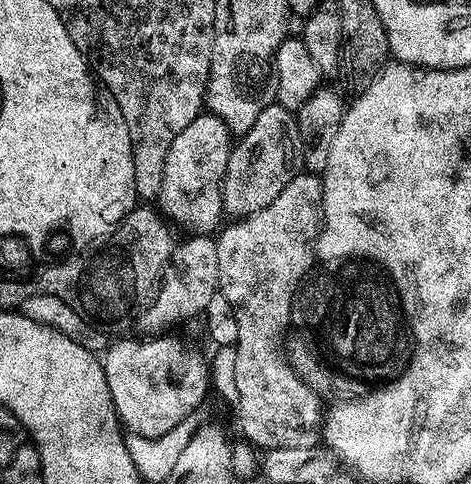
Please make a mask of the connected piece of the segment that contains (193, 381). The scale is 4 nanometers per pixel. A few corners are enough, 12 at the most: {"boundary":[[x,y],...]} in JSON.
{"boundary":[[171,336],[102,354],[120,422],[164,435],[204,404],[207,365]]}

